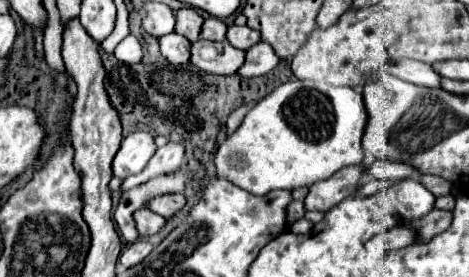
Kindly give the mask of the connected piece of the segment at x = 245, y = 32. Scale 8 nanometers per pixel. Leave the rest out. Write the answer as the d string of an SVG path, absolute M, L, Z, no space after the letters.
M230 25L226 31L226 39L230 41L230 45L238 47L238 49L250 49L252 45L256 45L260 41L260 33L250 29L250 27L238 27L238 25Z

